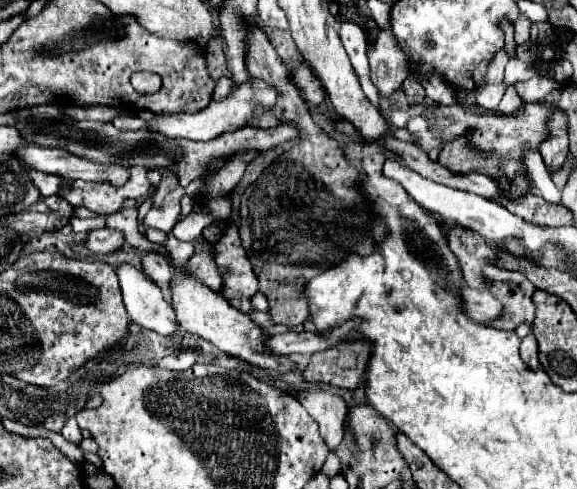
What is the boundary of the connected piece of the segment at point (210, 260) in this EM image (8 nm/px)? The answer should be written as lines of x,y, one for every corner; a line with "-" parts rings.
198,251
198,255
194,255
188,263
188,271
190,275
194,275
196,279
204,281
210,289
220,291
222,287
222,277
218,273
218,265
214,261
214,251

